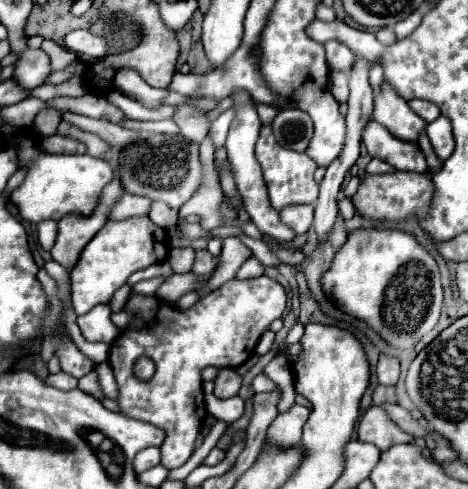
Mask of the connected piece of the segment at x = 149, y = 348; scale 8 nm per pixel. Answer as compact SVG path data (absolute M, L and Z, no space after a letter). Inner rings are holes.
M252 278L248 280L232 279L210 294L201 298L188 310L176 310L164 302L160 302L156 296L130 296L126 308L136 310L136 318L130 322L130 326L116 338L116 342L110 348L108 362L114 370L114 378L118 384L118 408L120 414L148 422L160 430L166 432L164 442L160 444L160 464L164 468L178 468L186 464L186 460L192 456L196 448L196 438L202 430L204 418L206 418L206 406L204 406L204 394L202 394L202 378L200 370L206 366L220 366L220 368L238 368L244 364L252 354L258 338L268 330L270 322L280 318L286 308L286 292L284 288L268 278ZM148 356L156 364L156 372L152 380L140 382L130 372L130 362L136 362L136 358Z

